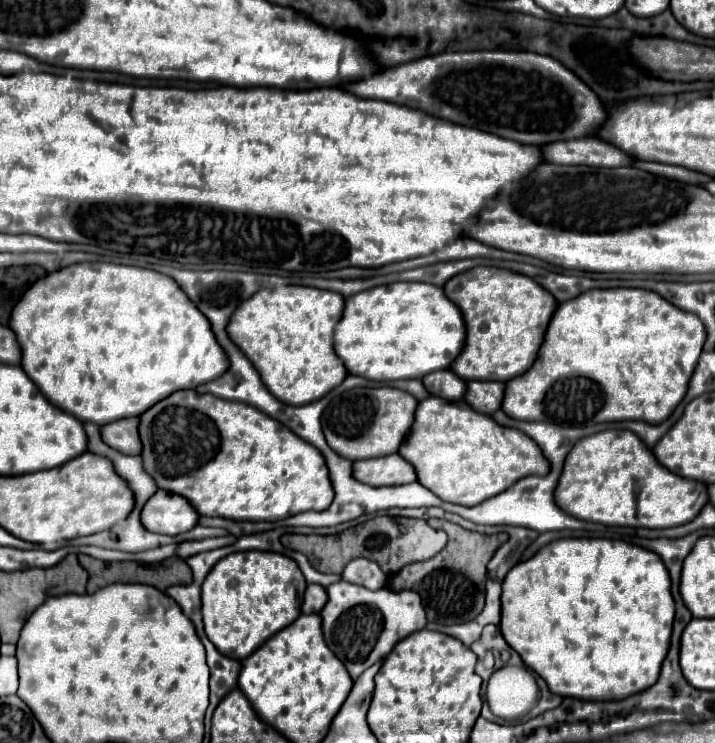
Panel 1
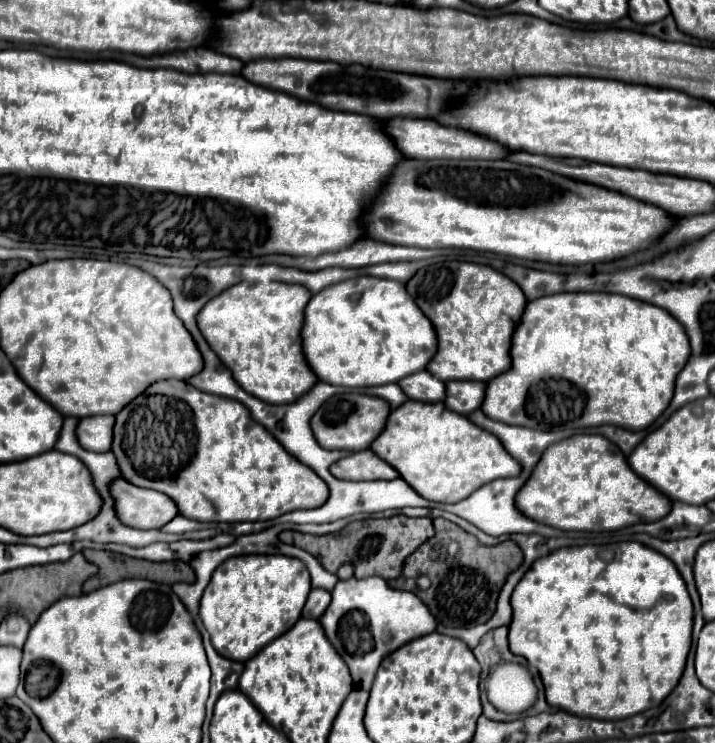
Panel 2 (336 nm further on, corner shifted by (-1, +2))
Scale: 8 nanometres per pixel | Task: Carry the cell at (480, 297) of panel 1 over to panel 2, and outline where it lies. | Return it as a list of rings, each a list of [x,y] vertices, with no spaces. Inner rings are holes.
[[[444,261],[420,269],[408,283],[408,293],[438,333],[438,353],[428,371],[444,383],[452,380],[488,382],[512,365],[512,335],[526,309],[526,295],[506,275],[488,265]]]

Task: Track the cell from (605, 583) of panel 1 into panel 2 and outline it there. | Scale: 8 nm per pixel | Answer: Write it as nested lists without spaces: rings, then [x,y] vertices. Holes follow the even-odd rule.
[[[636,541],[610,543],[610,545],[584,545],[584,547],[562,547],[546,557],[534,561],[534,565],[526,571],[526,575],[520,579],[512,593],[512,623],[510,623],[510,651],[514,655],[526,657],[530,665],[534,665],[540,671],[544,689],[546,689],[546,701],[554,707],[560,707],[568,713],[576,713],[582,717],[594,717],[594,719],[622,719],[632,717],[634,713],[646,711],[654,705],[660,705],[660,701],[678,685],[682,669],[686,665],[686,657],[692,643],[692,601],[686,591],[684,579],[680,577],[674,563],[664,557],[662,553],[648,549],[646,545]]]

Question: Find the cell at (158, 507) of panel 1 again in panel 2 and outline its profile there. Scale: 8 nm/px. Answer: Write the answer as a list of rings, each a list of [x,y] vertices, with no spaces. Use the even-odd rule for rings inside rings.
[[[116,479],[110,487],[116,499],[118,519],[136,529],[150,529],[150,525],[166,525],[178,515],[178,509],[164,493],[130,485],[126,479]]]

